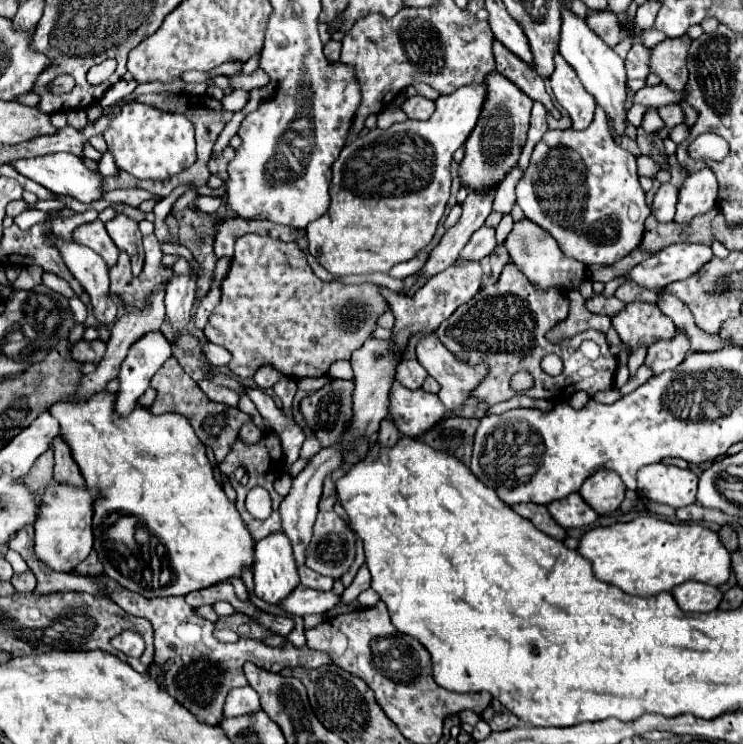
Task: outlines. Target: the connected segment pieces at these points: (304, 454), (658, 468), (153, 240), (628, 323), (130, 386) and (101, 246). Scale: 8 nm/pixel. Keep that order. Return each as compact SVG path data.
M313 434L305 439L300 450L300 457L310 459L310 457L314 456L321 449L321 447L320 442Z
M654 463L638 471L638 493L670 507L686 507L696 501L698 475L690 469Z
M154 234L143 237L145 252L144 267L138 277L116 277L110 279L110 292L122 296L125 304L139 305L139 310L146 306L146 300L155 287L167 285L173 277L172 267L161 264L163 253L162 243Z
M628 303L624 311L612 317L612 327L618 331L622 343L628 349L650 347L658 341L674 339L676 327L670 317L660 313L650 303Z
M160 331L144 335L130 347L118 375L120 389L116 397L116 413L128 415L134 409L138 397L150 387L150 379L170 355L170 343Z
M100 219L76 227L72 233L72 239L94 249L106 261L108 267L112 267L118 259L118 247L110 241L110 235L106 233L104 223Z

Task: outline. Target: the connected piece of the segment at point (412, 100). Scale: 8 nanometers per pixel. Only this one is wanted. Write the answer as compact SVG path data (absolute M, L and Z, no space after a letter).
M414 95L404 101L402 111L408 115L408 119L422 119L424 121L434 113L434 101L420 97L420 95Z

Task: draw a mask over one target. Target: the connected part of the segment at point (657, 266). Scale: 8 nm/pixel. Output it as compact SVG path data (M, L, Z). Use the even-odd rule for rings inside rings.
M698 243L668 245L666 249L660 249L642 263L634 265L620 279L634 281L644 289L658 291L674 281L694 275L706 261L710 261L710 257L712 249L708 245L698 245Z

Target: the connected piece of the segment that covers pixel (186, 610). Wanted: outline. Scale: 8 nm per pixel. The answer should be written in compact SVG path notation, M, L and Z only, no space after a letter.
M106 581L110 591L110 599L120 605L126 613L146 617L152 627L160 627L160 653L156 653L156 663L166 665L164 681L168 693L176 697L180 705L184 705L198 721L208 725L218 725L222 715L224 697L230 687L244 687L248 685L242 665L246 661L254 661L258 667L280 673L286 667L306 667L314 669L324 663L330 663L330 657L320 651L312 651L308 647L294 647L290 641L284 647L268 647L262 641L254 639L238 639L236 643L220 643L212 637L214 623L208 619L198 617L190 605L186 605L184 597L160 597L160 599L146 599L138 593L132 593L120 587L116 581Z

